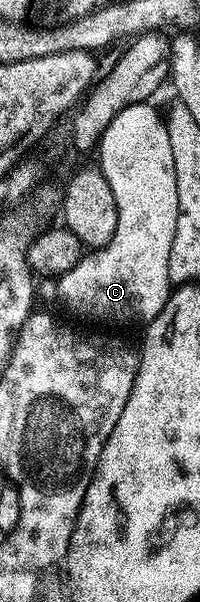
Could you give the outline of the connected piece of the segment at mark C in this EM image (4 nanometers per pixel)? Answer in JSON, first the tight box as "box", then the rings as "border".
{"box":[55,103,178,322],"border":[[[152,103],[127,106],[124,110],[118,111],[113,121],[106,127],[98,142],[100,151],[100,162],[98,168],[103,173],[106,183],[110,185],[110,191],[114,191],[114,203],[118,207],[118,227],[114,227],[114,235],[110,243],[98,250],[91,250],[81,256],[78,263],[70,271],[66,271],[55,282],[56,293],[60,301],[76,317],[88,317],[90,319],[102,319],[104,321],[138,321],[149,322],[156,318],[158,313],[165,306],[166,299],[172,290],[172,280],[169,275],[170,247],[174,243],[174,227],[178,223],[178,179],[174,175],[174,151],[170,151],[170,135],[165,118],[155,109]]]}

